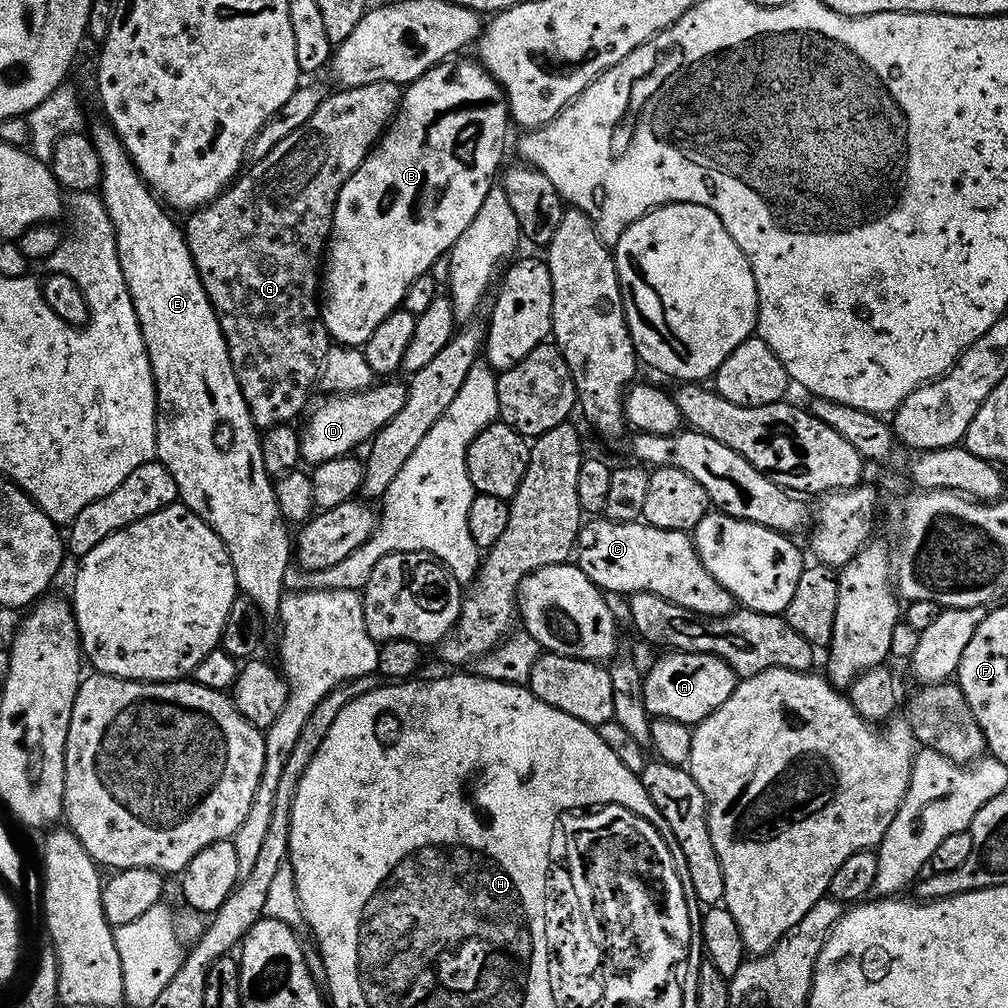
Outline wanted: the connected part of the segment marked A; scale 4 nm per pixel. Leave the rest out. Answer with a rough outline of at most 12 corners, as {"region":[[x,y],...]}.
{"region":[[672,652],[643,681],[653,717],[695,726],[730,698],[721,656]]}

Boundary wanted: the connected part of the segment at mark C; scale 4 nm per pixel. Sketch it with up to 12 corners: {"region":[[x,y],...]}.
{"region":[[594,518],[574,560],[605,593],[700,616],[733,596],[684,532]]}

